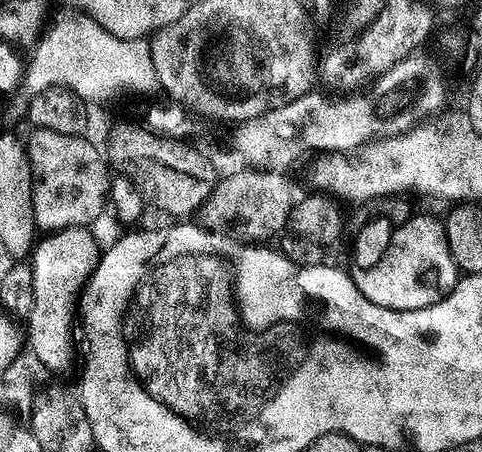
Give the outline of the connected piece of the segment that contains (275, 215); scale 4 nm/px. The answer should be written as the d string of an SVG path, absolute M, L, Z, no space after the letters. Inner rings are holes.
M241 169L235 174L228 175L227 178L219 177L215 181L212 192L196 211L197 221L202 229L210 230L214 234L226 234L228 238L234 238L238 242L269 243L271 241L269 238L277 239L287 229L290 209L294 207L296 196L290 192L285 173Z

